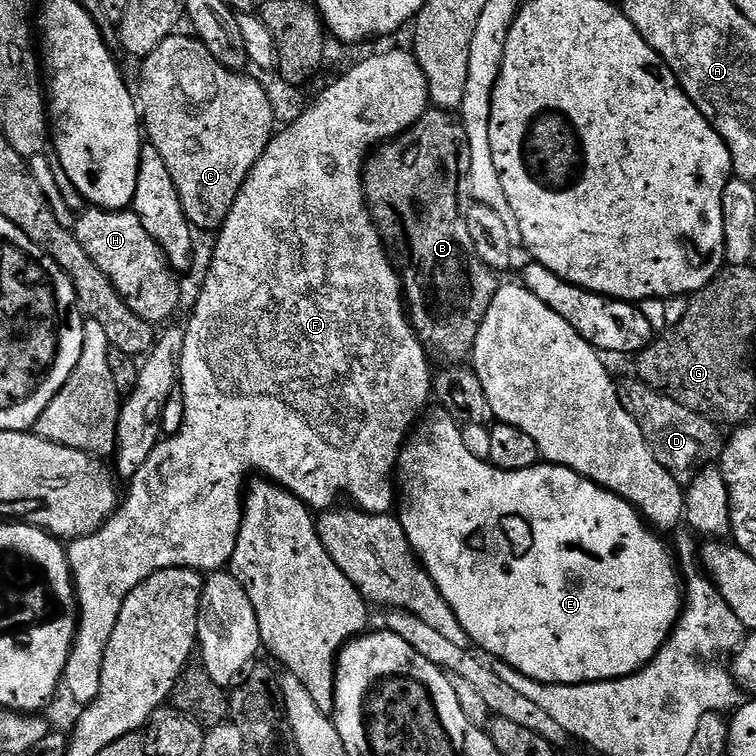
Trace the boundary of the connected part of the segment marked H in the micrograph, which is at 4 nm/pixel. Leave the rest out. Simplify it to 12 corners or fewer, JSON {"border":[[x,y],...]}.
{"border":[[131,210],[75,217],[82,252],[147,324],[180,304],[164,251]]}

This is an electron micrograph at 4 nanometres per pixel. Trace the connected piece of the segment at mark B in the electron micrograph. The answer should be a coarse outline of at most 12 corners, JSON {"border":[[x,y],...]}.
{"border":[[429,110],[365,160],[404,228],[402,299],[433,361],[471,357],[498,287],[460,208],[467,135]]}

